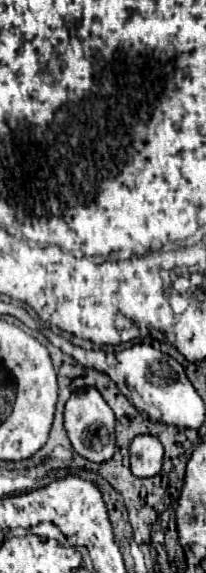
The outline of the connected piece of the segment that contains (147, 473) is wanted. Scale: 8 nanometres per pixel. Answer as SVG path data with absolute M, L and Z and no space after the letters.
M138 435L130 445L130 463L136 477L154 477L162 469L164 447L154 435Z

